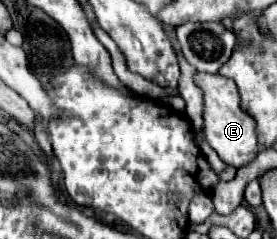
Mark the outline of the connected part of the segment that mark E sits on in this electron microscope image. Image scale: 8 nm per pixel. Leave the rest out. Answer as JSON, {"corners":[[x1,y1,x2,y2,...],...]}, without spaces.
{"corners":[[198,72,194,80,204,90,204,134,208,144,218,152,218,156,228,166,242,168,250,164,258,156,260,144,254,128,256,126,254,118,240,106,238,86,232,80,226,80,224,76,206,74,206,72]]}

